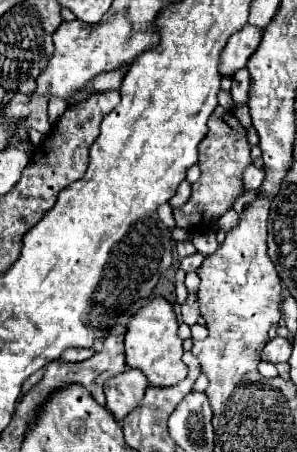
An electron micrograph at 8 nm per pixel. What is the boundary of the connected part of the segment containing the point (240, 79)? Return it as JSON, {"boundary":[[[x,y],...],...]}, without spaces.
{"boundary":[[[242,68],[234,74],[232,78],[232,98],[236,104],[244,104],[250,98],[250,86],[252,86],[252,76],[248,72],[248,68]]]}

